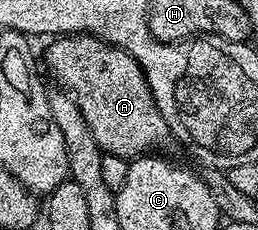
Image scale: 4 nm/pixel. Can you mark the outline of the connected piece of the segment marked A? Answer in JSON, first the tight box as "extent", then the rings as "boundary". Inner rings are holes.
{"extent":[48,33,173,161],"boundary":[[[87,33],[62,35],[49,43],[48,71],[82,109],[82,117],[86,117],[86,125],[90,125],[101,151],[131,161],[145,153],[159,152],[159,147],[173,142],[172,131],[162,113],[158,113],[144,70],[130,53]]]}

